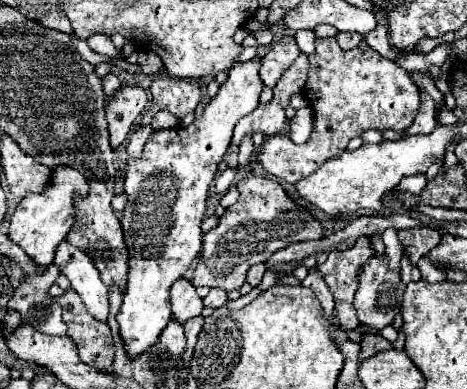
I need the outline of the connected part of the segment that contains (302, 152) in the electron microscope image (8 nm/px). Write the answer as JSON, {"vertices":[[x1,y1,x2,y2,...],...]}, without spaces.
{"vertices":[[316,38,316,50,308,56,310,60,310,70,308,70,308,80,304,84,304,96,308,98,308,106,314,112,314,128,310,134,310,140,306,144,294,144,288,136,270,136,264,140,260,150,256,152,256,162,272,176,276,176,282,182,298,182,298,178,304,178,306,174,312,174,326,158,332,158,332,154,340,154,348,142,354,136,360,136,362,132,374,128,374,130,396,130,404,132,406,128,412,126,416,112,420,108,420,88,412,82,406,70,400,66,394,66,392,60,382,58,376,50,372,50,366,42,362,42,358,48,352,48,344,52,334,38]]}

